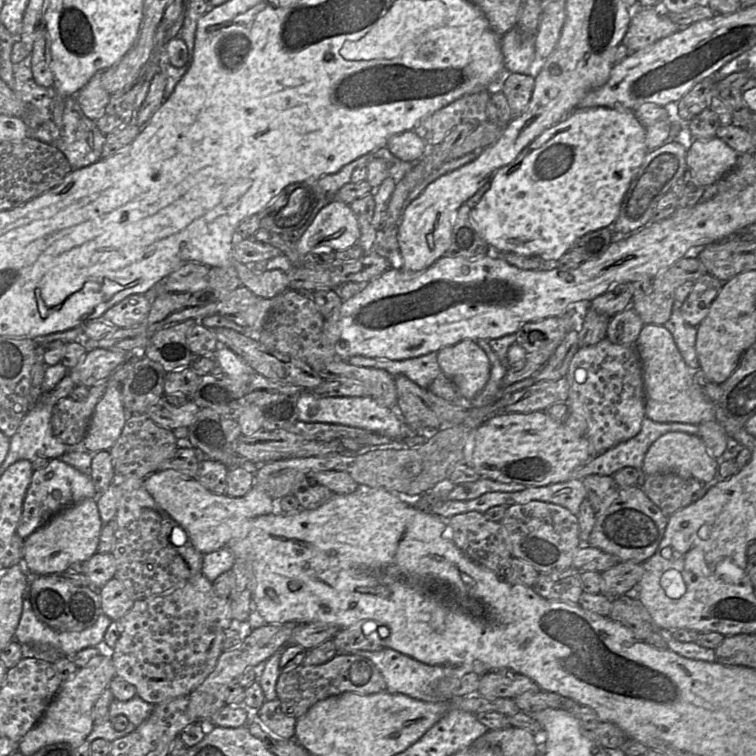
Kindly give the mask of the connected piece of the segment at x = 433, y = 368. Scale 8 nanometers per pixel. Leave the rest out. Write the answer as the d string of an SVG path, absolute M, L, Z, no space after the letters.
M431 352L405 360L353 356L347 362L359 367L383 369L393 376L404 375L423 389L428 389L433 380L442 373L437 362L437 353Z

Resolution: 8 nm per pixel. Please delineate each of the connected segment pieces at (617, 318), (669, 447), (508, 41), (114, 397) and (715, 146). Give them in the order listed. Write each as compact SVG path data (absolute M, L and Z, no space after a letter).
M632 306L611 317L606 338L618 345L634 345L644 327L639 314Z
M668 432L660 436L645 454L641 472L646 476L655 473L674 473L683 478L695 478L707 483L718 474L719 461L711 456L706 445L699 437L686 432Z
M516 25L501 37L505 72L529 74L530 66L537 56L536 35L537 32L525 32Z
M109 386L94 409L83 440L87 451L110 451L119 438L127 417L122 402L121 386Z
M719 138L695 140L688 149L686 163L693 177L707 187L724 177L738 162L739 154Z

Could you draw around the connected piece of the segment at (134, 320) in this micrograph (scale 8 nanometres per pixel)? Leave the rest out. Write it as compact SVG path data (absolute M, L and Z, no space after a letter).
M133 294L108 309L101 319L117 328L138 326L147 318L151 302L143 294Z

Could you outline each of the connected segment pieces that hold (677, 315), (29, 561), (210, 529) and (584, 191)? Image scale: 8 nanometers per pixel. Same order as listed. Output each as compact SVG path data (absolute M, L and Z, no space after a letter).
M674 303L674 308L669 320L664 326L672 334L686 364L694 370L701 369L696 351L697 327L689 325L683 319L679 303Z
M86 498L55 514L24 541L23 565L32 577L65 572L75 562L88 561L96 552L103 527L96 498Z
M173 469L156 471L143 483L155 502L185 530L194 548L202 554L221 549L244 536L247 521L276 512L276 501L256 485L241 497L219 495L206 489L195 478Z
M609 107L576 110L494 174L490 189L471 210L471 222L492 251L558 260L583 235L613 225L630 182L648 152L646 128L633 111Z

